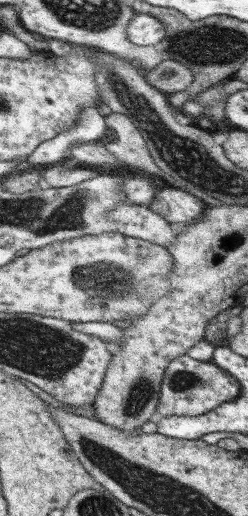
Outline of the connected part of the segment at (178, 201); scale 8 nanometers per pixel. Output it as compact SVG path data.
M169 186L155 192L153 200L145 208L173 226L185 226L199 218L205 204L201 202L201 198Z

